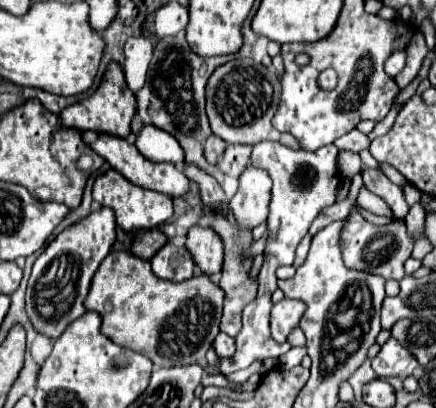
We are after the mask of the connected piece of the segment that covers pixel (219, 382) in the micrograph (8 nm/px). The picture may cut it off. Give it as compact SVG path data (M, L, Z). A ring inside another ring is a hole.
M207 375L207 377L203 377L203 381L201 381L201 385L217 385L217 387L225 387L225 389L231 389L231 381L225 377L225 375Z

